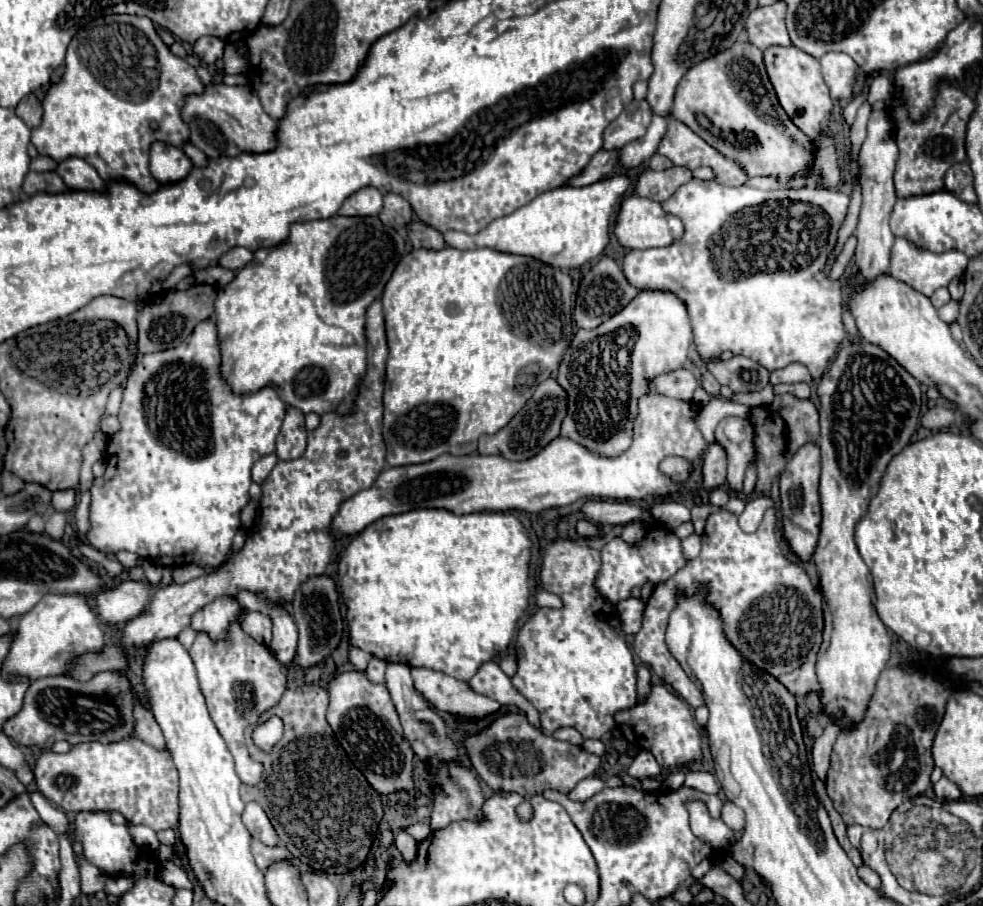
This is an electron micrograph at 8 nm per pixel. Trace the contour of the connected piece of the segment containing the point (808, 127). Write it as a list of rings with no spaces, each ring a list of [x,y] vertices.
[[[771,46],[763,52],[765,68],[769,74],[769,80],[775,88],[775,94],[779,98],[779,104],[791,118],[791,122],[807,136],[815,136],[825,120],[829,120],[829,112],[833,108],[829,98],[829,88],[823,80],[819,60],[805,54],[803,50],[795,46]]]

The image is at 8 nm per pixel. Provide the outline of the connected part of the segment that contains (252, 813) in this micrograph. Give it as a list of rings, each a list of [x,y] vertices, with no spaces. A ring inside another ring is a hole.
[[[249,802],[243,812],[243,824],[251,832],[253,838],[267,846],[277,846],[277,832],[273,830],[265,810],[257,802]]]

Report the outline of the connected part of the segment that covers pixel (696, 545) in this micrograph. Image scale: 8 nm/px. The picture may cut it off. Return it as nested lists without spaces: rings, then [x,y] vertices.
[[[691,536],[691,540],[681,542],[681,548],[683,548],[683,556],[685,556],[685,560],[693,560],[693,558],[697,558],[697,556],[699,556],[699,550],[701,550],[699,536]]]

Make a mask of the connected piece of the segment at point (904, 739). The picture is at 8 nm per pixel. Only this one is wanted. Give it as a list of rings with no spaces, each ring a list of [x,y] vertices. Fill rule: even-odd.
[[[897,666],[881,672],[865,718],[853,728],[843,730],[831,752],[831,768],[825,784],[827,794],[845,824],[883,828],[899,804],[929,788],[929,776],[933,772],[931,744],[949,698],[951,688],[937,676],[923,672],[907,674]],[[871,726],[877,726],[879,730],[877,760],[871,760],[873,752],[869,750]]]

